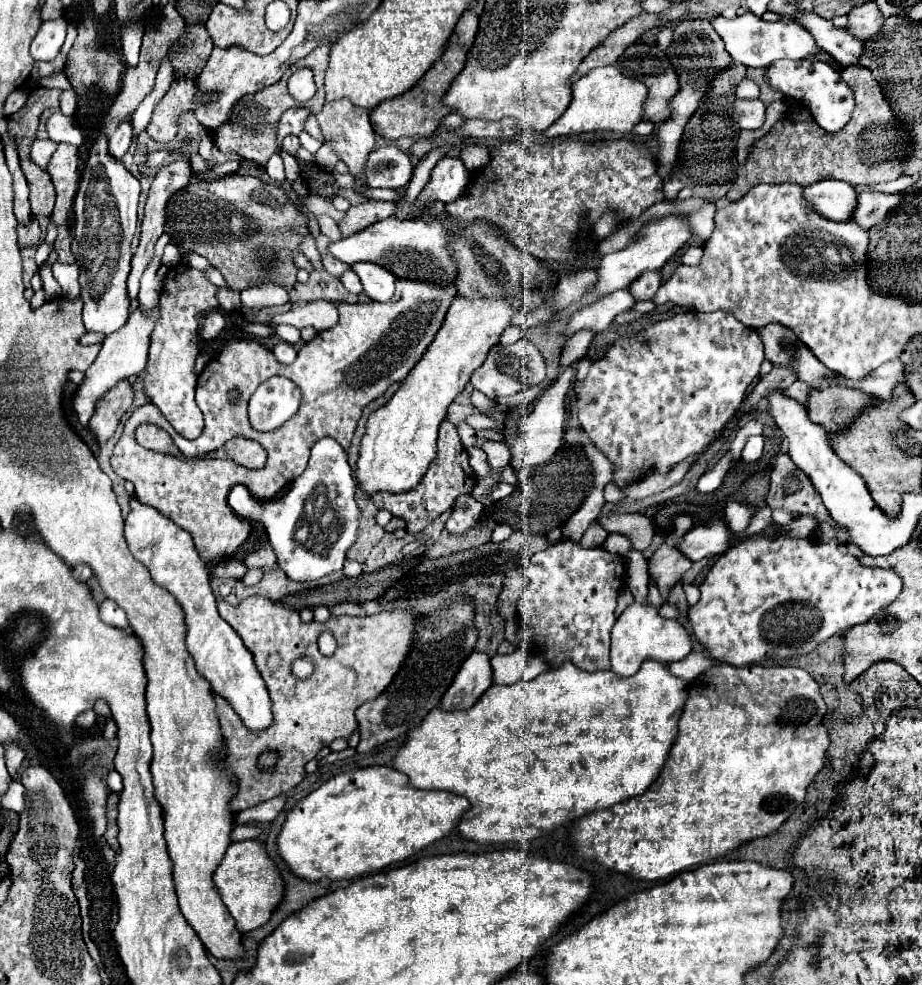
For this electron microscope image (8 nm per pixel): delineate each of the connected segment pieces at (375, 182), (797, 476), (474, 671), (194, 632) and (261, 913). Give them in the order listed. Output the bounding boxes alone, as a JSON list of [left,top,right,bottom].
[[365,145,413,189],[767,455,829,523],[437,653,491,711],[125,497,271,731],[213,839,285,933]]

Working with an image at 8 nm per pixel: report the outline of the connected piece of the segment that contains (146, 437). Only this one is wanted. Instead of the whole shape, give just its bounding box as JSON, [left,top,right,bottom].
[135,425,183,457]

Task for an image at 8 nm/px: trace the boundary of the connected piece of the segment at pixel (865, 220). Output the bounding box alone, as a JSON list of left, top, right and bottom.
[853,193,903,229]

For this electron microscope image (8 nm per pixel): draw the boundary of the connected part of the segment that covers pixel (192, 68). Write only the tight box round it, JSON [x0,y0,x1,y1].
[169,25,213,77]

